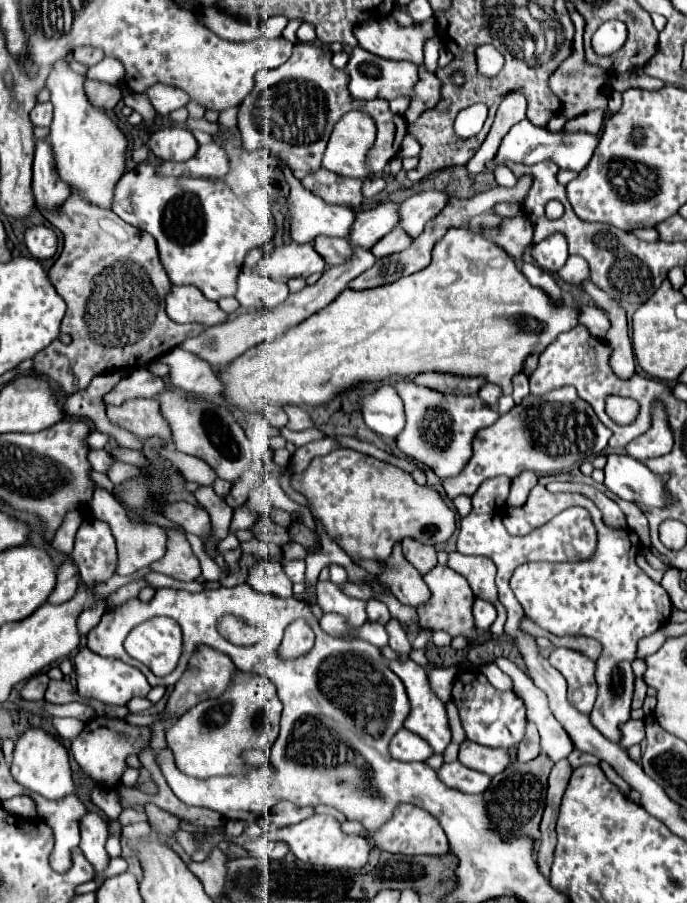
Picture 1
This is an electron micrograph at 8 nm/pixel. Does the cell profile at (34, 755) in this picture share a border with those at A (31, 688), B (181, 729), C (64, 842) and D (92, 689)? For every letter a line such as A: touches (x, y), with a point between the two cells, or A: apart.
A: apart
B: apart
C: touches (52, 799)
D: apart

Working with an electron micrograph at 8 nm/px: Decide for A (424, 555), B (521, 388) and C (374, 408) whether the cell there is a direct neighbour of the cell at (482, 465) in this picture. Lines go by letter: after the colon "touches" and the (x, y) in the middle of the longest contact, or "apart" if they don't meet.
A: apart
B: touches (522, 399)
C: apart

